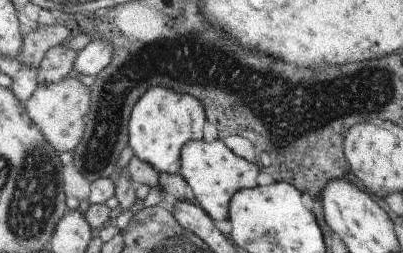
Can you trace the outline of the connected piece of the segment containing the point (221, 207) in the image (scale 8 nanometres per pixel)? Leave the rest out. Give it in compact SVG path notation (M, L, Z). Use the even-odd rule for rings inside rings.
M220 137L211 142L194 140L183 147L181 151L180 174L191 187L194 197L211 215L212 219L227 219L229 199L238 190L256 187L256 165L248 163L246 159L236 157Z

